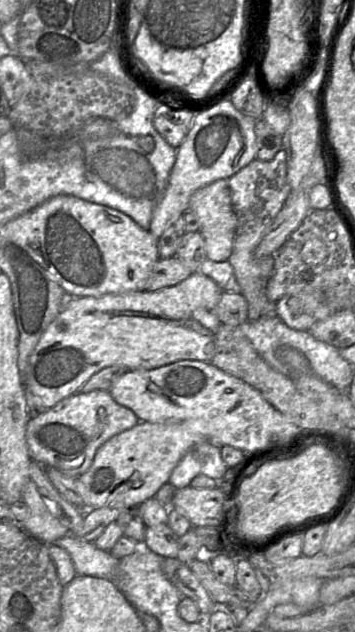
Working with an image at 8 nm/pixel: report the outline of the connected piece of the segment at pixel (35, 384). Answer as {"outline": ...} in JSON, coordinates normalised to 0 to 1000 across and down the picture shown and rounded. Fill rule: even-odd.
{"outline":[[[555,429],[541,432],[513,446],[490,453],[465,454],[448,459],[375,460],[344,465],[299,465],[285,470],[208,472],[192,481],[192,484],[175,491],[163,500],[138,513],[82,566],[73,590],[68,593],[68,612],[82,647],[132,649],[155,642],[172,633],[223,620],[223,616],[254,600],[259,593],[299,581],[349,579],[363,585],[425,585],[510,570],[594,573],[606,559],[603,533],[620,514],[625,513],[606,497],[606,486],[620,476],[625,465],[628,459],[600,441]]]}

